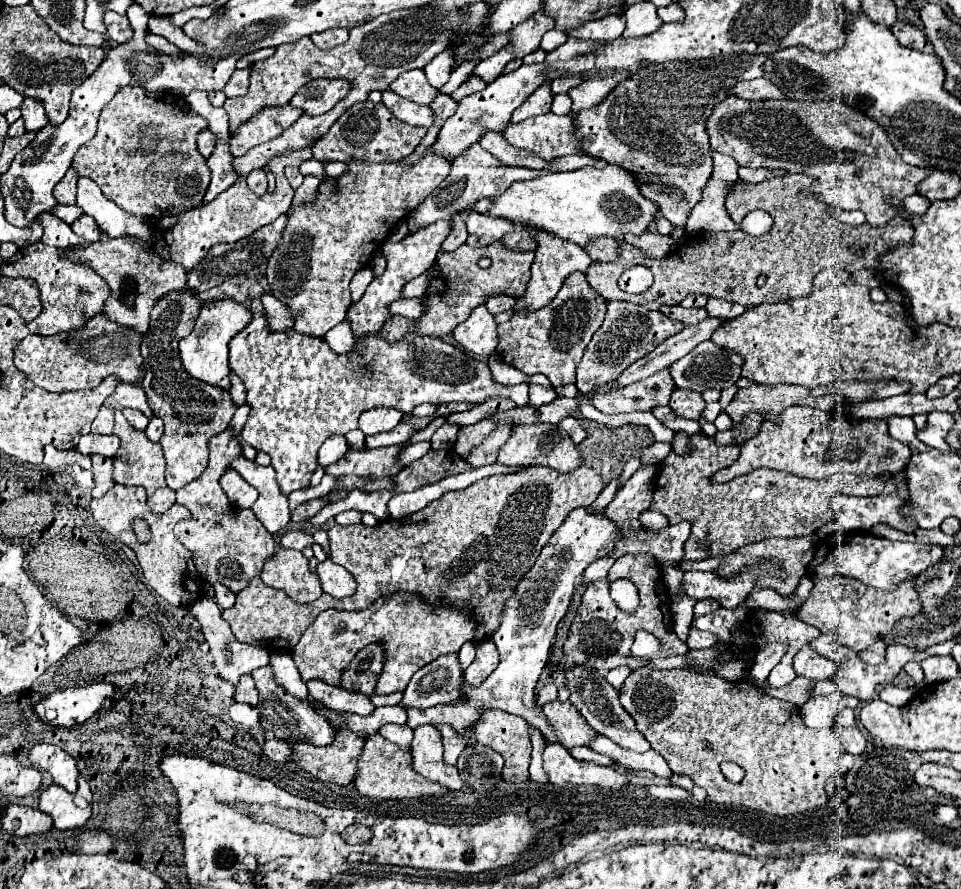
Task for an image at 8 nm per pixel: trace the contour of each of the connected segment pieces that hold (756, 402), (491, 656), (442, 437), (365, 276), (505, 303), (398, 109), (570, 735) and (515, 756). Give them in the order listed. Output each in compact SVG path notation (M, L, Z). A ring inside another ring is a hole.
M752 385L746 389L740 389L732 403L724 409L724 413L730 415L732 427L738 427L744 417L750 413L762 413L766 421L778 423L780 411L784 411L790 405L810 405L820 411L834 411L836 409L836 395L826 395L812 399L808 395L808 389L802 385Z
M482 641L476 647L476 657L465 671L466 681L474 687L479 686L498 665L498 651L492 641Z
M445 422L433 434L430 442L434 450L443 450L450 448L456 441L459 428Z
M370 263L368 267L364 267L360 273L356 273L356 275L352 277L352 301L358 301L358 299L364 295L366 287L370 285L372 279L374 279L372 263Z
M496 295L496 297L490 297L490 299L486 301L486 307L488 307L488 311L490 311L492 315L496 315L496 313L502 313L502 311L512 309L514 303L516 303L514 297L508 297L508 295Z
M384 89L382 91L382 103L404 123L418 125L418 127L430 127L432 125L432 111L426 105L410 103L408 99L402 99L400 95L394 95L394 91Z
M552 701L546 703L542 709L564 747L590 745L590 741L596 737L596 733L588 727L588 723L570 701Z
M484 711L484 715L480 717L474 733L476 733L476 741L492 747L496 753L500 753L504 757L504 767L502 767L502 779L504 781L512 781L512 783L520 783L520 781L528 781L528 765L530 765L530 739L528 739L529 725L524 719L516 715L504 713L504 711Z

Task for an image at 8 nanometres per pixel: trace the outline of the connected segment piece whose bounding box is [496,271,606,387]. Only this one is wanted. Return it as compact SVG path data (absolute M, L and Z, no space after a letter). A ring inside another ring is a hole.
M583 272L569 275L558 295L540 311L516 313L506 323L498 325L498 357L520 369L526 375L542 373L550 379L552 387L574 383L576 365L582 359L586 345L590 343L594 331L602 325L606 313L606 301L586 283ZM590 305L590 309L582 309Z

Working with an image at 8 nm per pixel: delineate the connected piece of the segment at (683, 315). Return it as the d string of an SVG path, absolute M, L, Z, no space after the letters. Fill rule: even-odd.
M676 305L676 307L662 307L660 311L664 315L672 315L674 319L682 321L684 326L694 325L694 323L698 323L698 321L708 317L708 313L704 309L682 309L680 305Z

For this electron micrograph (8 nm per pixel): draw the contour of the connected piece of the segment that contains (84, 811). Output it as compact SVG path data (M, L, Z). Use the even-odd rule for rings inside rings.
M80 777L76 793L68 793L54 783L48 789L44 789L38 799L38 809L52 817L56 829L66 831L66 829L76 829L90 819L90 801L92 801L92 791L90 791L86 779ZM76 797L86 799L88 805L86 807L76 805L76 801L74 801Z

